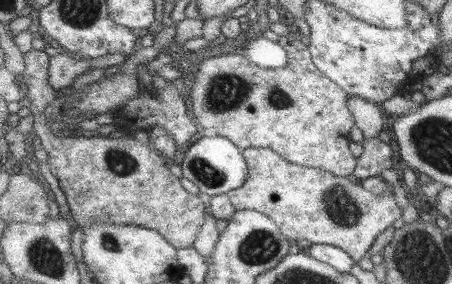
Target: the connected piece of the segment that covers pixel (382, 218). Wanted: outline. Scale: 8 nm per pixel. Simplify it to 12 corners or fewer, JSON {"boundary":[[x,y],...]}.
{"boundary":[[243,152],[236,210],[357,262],[401,222],[393,190]]}

